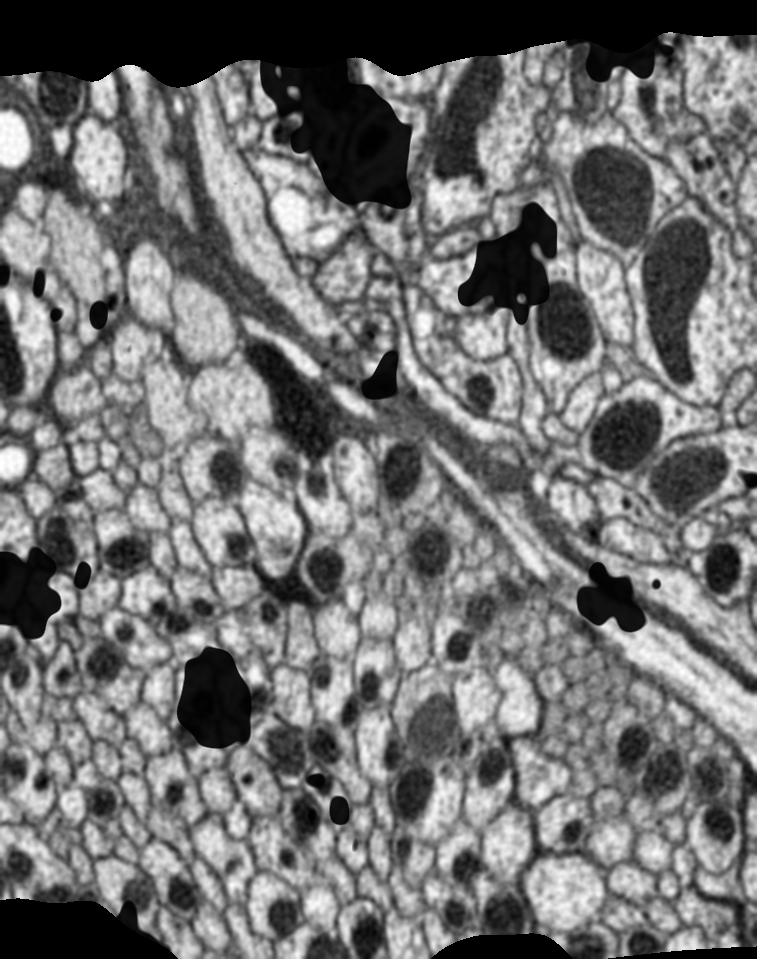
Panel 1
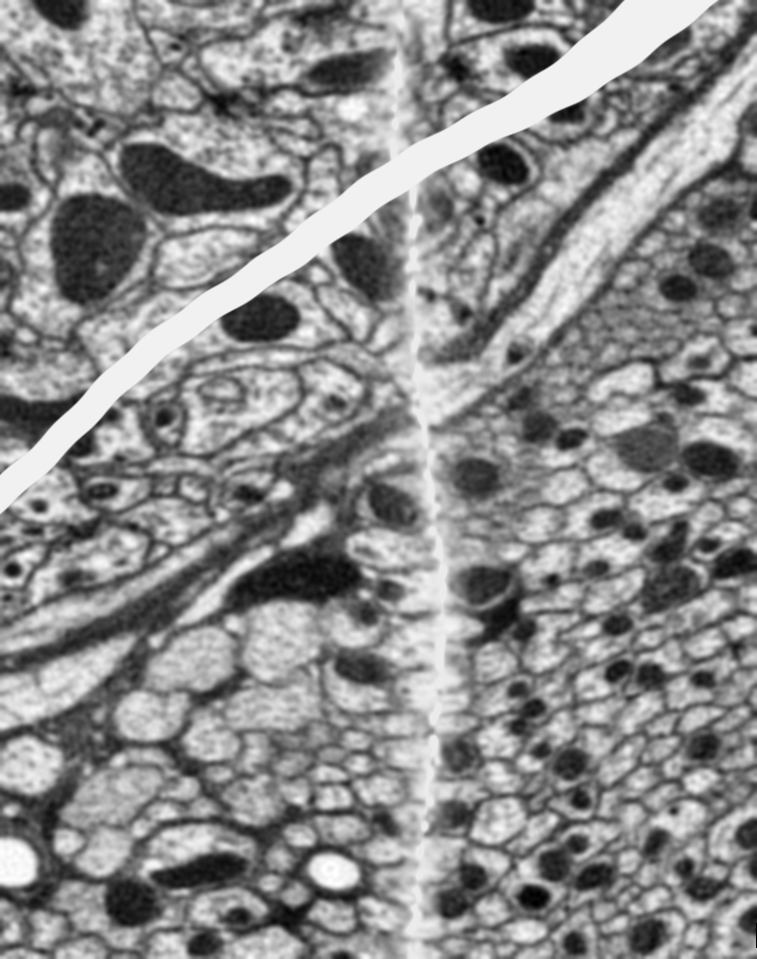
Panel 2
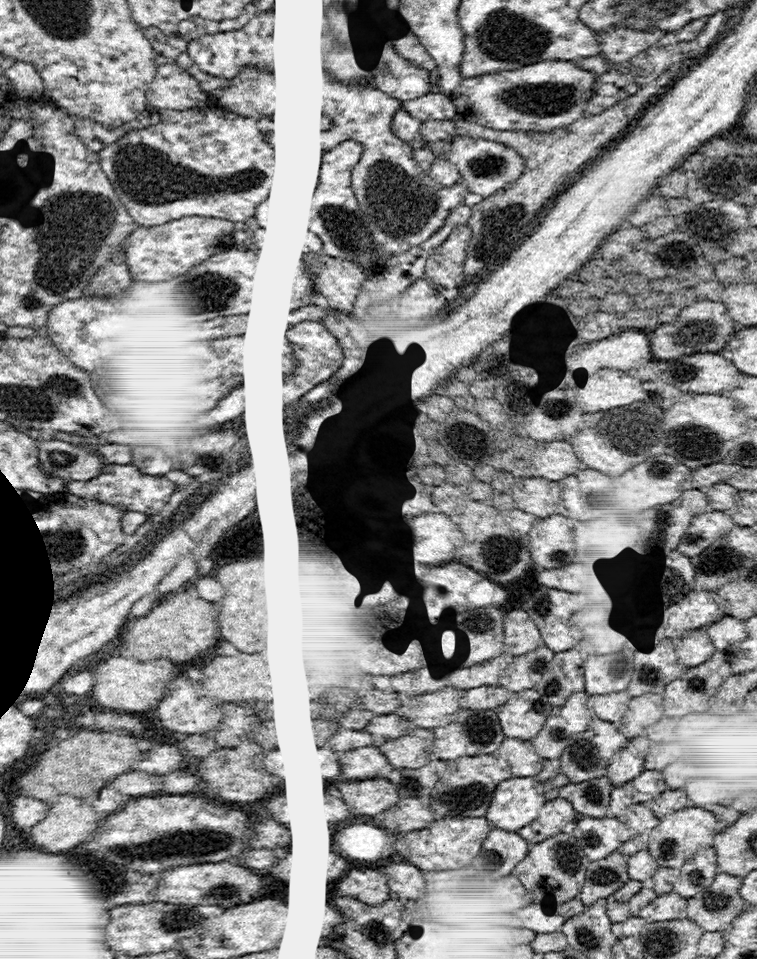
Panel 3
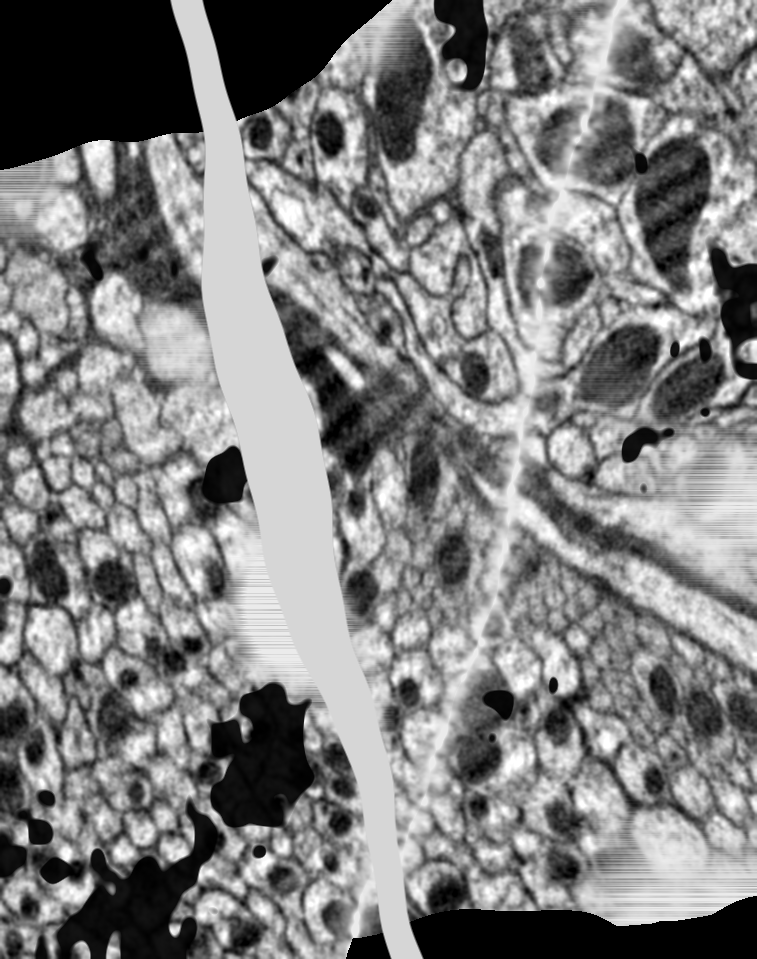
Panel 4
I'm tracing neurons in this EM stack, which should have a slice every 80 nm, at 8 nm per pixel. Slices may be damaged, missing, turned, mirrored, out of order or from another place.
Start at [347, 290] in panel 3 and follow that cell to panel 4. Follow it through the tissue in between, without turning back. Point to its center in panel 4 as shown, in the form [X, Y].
[578, 339]

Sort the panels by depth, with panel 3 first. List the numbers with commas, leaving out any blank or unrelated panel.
3, 2, 1, 4

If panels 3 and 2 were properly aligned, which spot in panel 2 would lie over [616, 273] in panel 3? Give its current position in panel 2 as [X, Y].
[625, 305]

